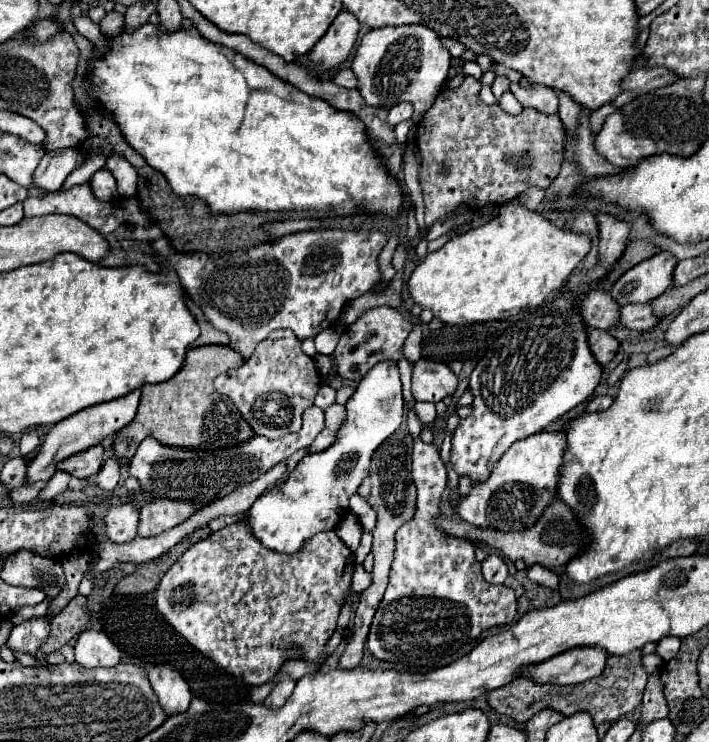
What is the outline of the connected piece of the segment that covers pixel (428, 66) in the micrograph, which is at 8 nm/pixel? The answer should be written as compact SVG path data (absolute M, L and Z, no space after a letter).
M402 25L372 29L366 33L356 49L352 71L358 79L358 91L372 107L392 109L394 105L408 101L414 105L414 123L434 105L436 95L450 69L450 53L440 45L440 37L424 25Z

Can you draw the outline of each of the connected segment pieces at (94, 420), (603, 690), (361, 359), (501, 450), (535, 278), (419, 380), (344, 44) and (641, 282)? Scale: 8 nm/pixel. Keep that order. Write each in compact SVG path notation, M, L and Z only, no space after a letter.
M140 389L136 393L128 393L128 397L120 397L120 399L110 401L110 403L100 403L100 405L82 409L80 413L76 413L72 417L66 417L64 421L56 423L50 429L50 433L46 435L40 451L28 461L24 485L36 483L40 479L46 479L48 481L48 477L52 477L58 471L58 465L62 461L66 461L68 457L78 455L78 453L90 449L90 447L102 443L106 437L114 437L118 431L122 431L134 419L134 415L136 415L138 397L140 397Z
M630 653L628 657L608 657L606 669L602 671L602 675L578 683L578 685L536 685L530 679L514 679L512 683L490 691L488 695L488 703L492 705L492 709L496 709L498 713L504 713L516 721L526 723L534 713L538 713L540 709L556 709L560 713L574 715L578 711L586 711L592 715L594 725L600 725L604 721L616 721L622 715L632 713L640 703L642 703L642 693L648 681L648 671L642 667L642 653Z
M374 307L364 311L340 337L336 351L332 353L332 359L336 363L336 373L344 379L360 381L376 363L380 361L394 361L398 363L402 357L402 347L406 337L412 331L412 323L404 319L396 309L392 307Z
M598 215L596 219L600 225L600 265L588 275L574 273L566 295L544 303L516 321L496 339L474 367L470 375L474 409L470 417L460 421L452 437L450 465L458 477L470 477L472 483L484 483L490 469L496 467L510 445L542 431L580 403L588 401L600 383L602 367L588 349L584 323L572 299L582 291L582 285L602 279L614 267L626 247L630 225L610 215Z
M512 199L500 207L496 219L488 221L478 229L470 229L462 235L452 237L442 249L428 253L412 271L406 281L408 293L416 305L430 309L436 319L448 325L466 325L480 321L494 321L512 317L524 309L534 309L558 291L578 263L590 251L590 237L578 235L568 229L558 229L554 223L544 219L538 211L530 211Z
M420 359L412 365L412 395L416 401L438 403L458 387L456 375L444 363Z
M346 9L340 11L334 23L330 25L330 29L326 31L326 35L310 51L310 59L308 59L310 69L314 73L324 73L336 67L338 63L342 63L354 47L358 29L360 23L356 21L356 17Z
M658 253L634 265L612 285L612 299L616 299L618 305L650 303L670 287L676 263L676 257L670 253Z

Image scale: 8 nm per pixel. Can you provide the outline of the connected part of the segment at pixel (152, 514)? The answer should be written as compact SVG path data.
M148 501L140 511L140 537L156 537L186 521L202 505L186 505L188 501Z

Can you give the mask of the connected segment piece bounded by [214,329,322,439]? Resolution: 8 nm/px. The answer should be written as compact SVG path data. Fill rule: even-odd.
M290 329L272 331L238 369L228 369L214 379L216 391L232 399L252 431L268 439L280 439L302 427L302 413L314 405L320 383L314 359L300 349L300 341Z

